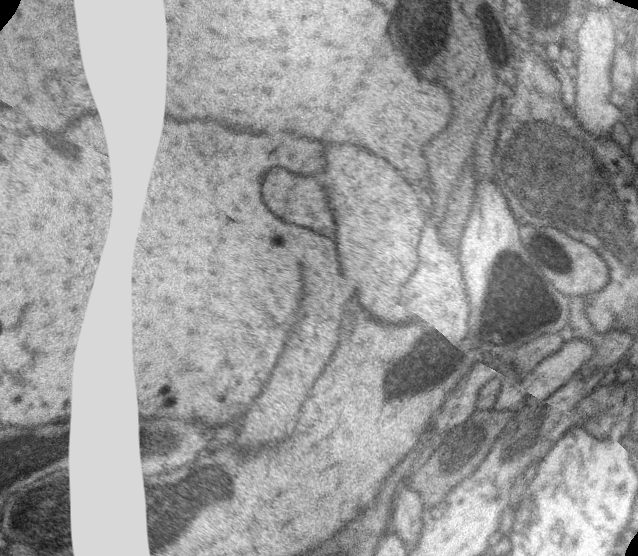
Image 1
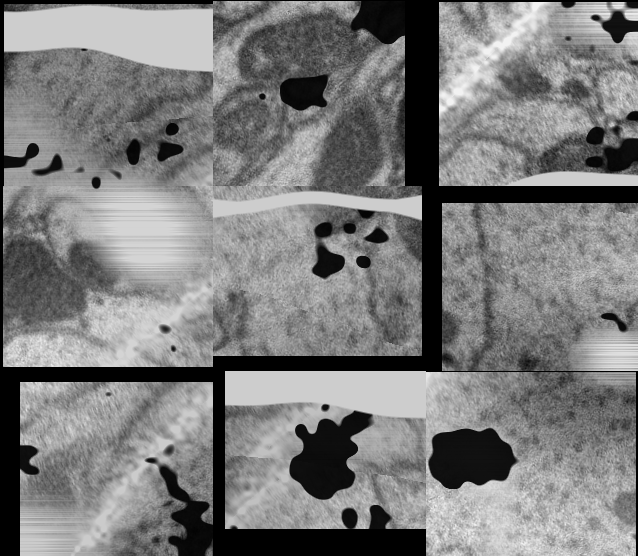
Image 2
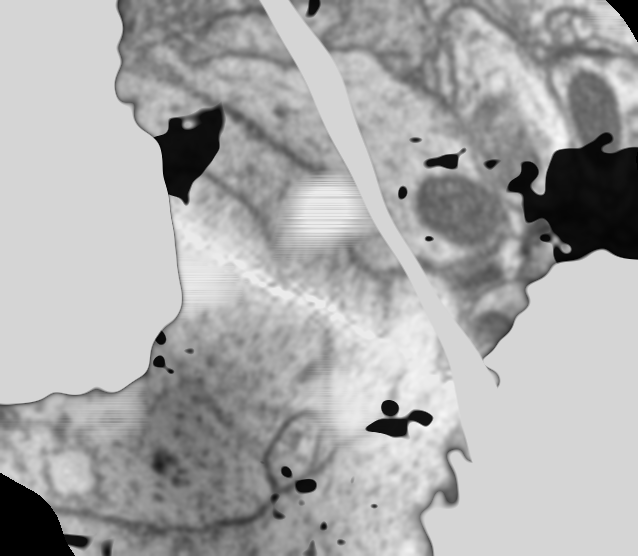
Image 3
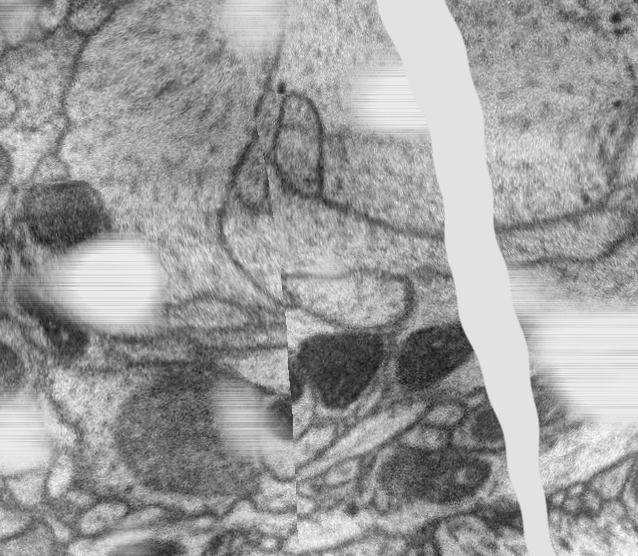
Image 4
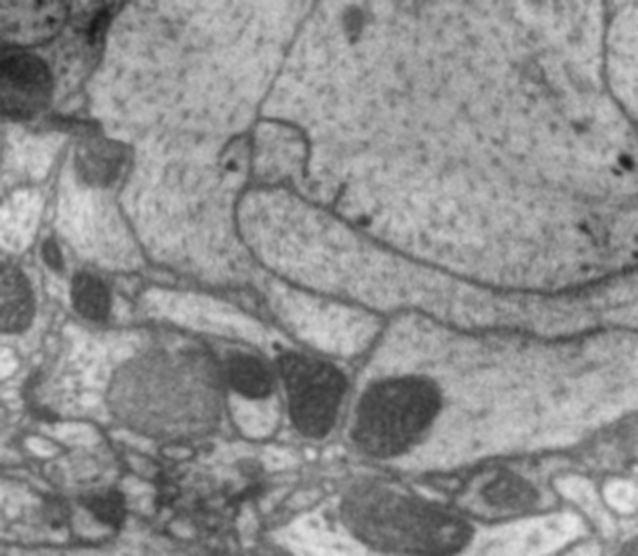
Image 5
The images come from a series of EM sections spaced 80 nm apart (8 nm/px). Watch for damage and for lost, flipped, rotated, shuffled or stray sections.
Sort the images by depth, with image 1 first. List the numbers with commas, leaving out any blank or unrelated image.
1, 4, 2, 5, 3

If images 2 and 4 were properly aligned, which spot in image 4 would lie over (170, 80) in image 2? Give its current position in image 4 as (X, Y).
(437, 296)

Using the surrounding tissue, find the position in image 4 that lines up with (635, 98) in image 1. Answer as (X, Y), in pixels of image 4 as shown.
(49, 506)

